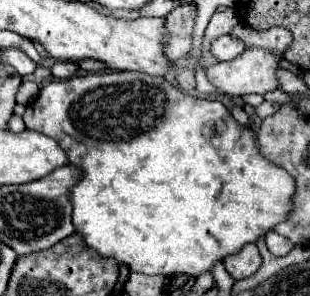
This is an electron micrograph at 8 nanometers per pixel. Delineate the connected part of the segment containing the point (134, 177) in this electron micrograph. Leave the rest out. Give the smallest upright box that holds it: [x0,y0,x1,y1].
[23,71,293,275]

